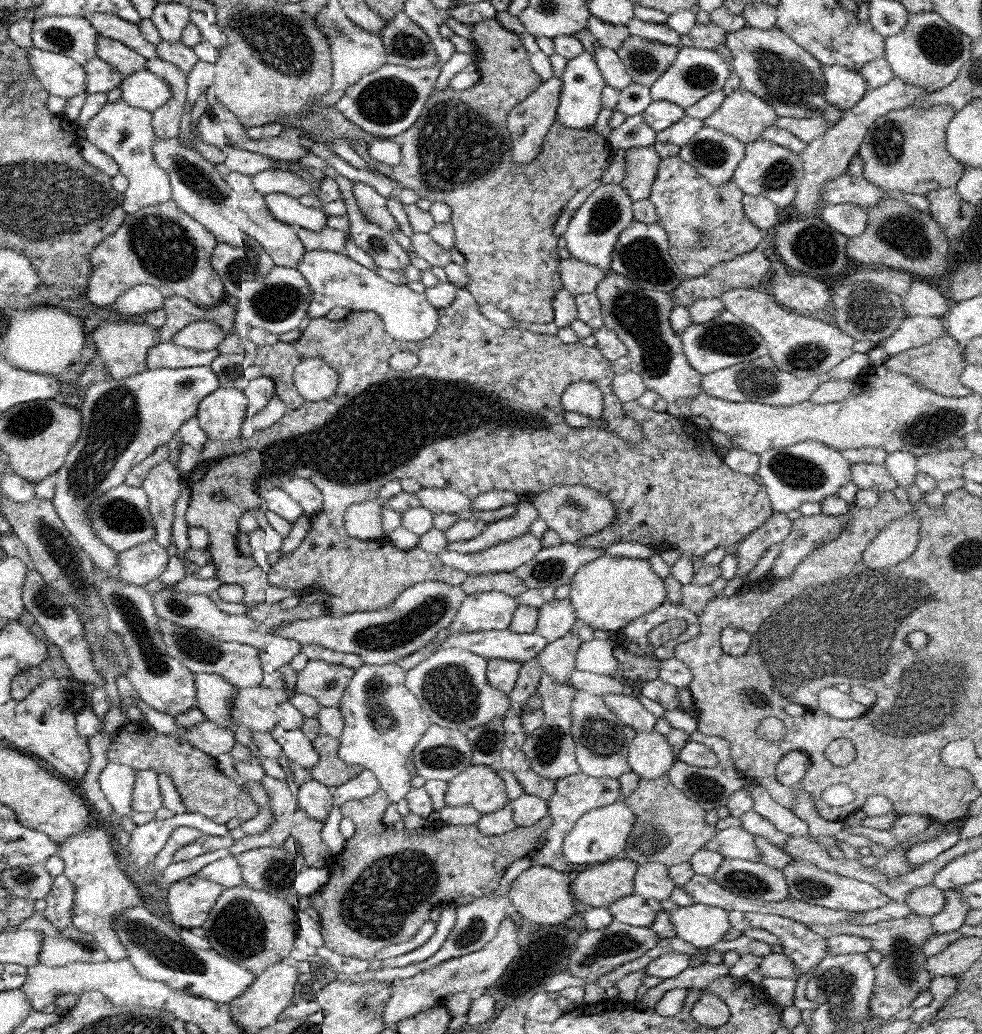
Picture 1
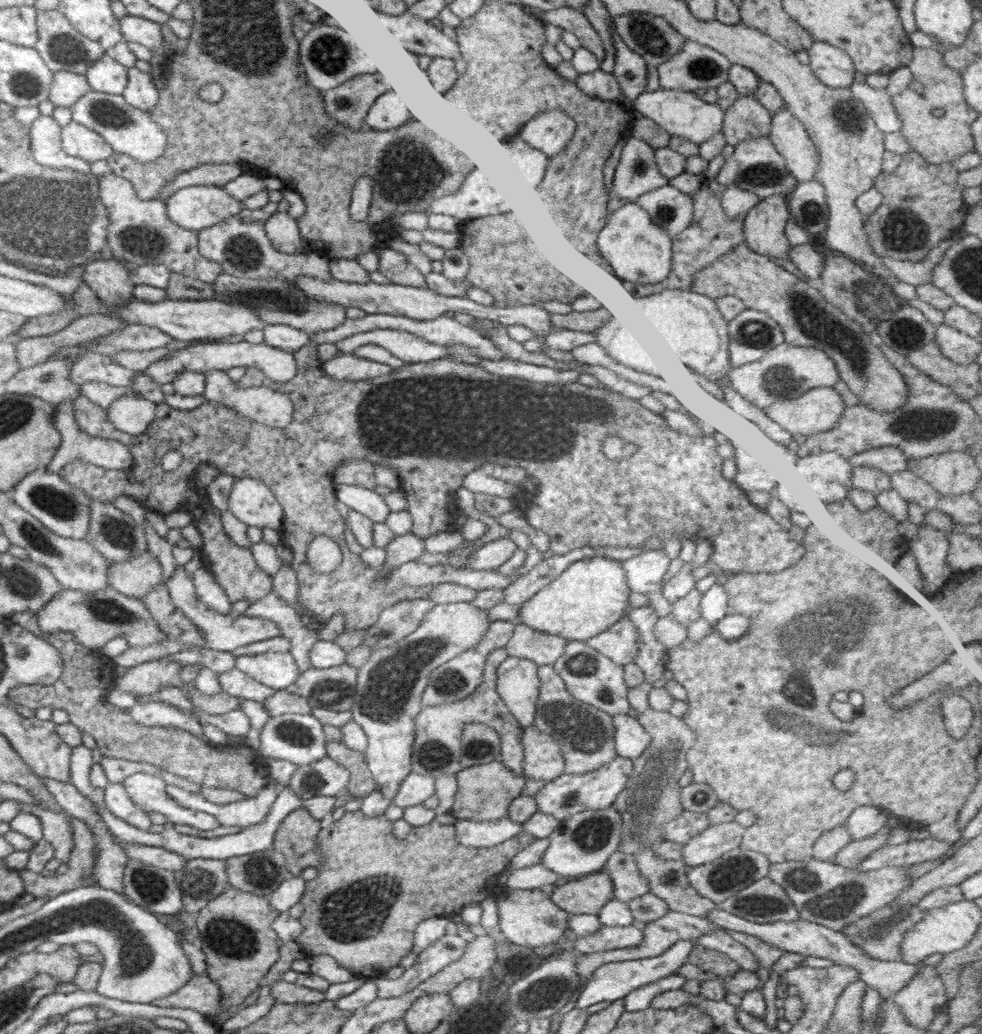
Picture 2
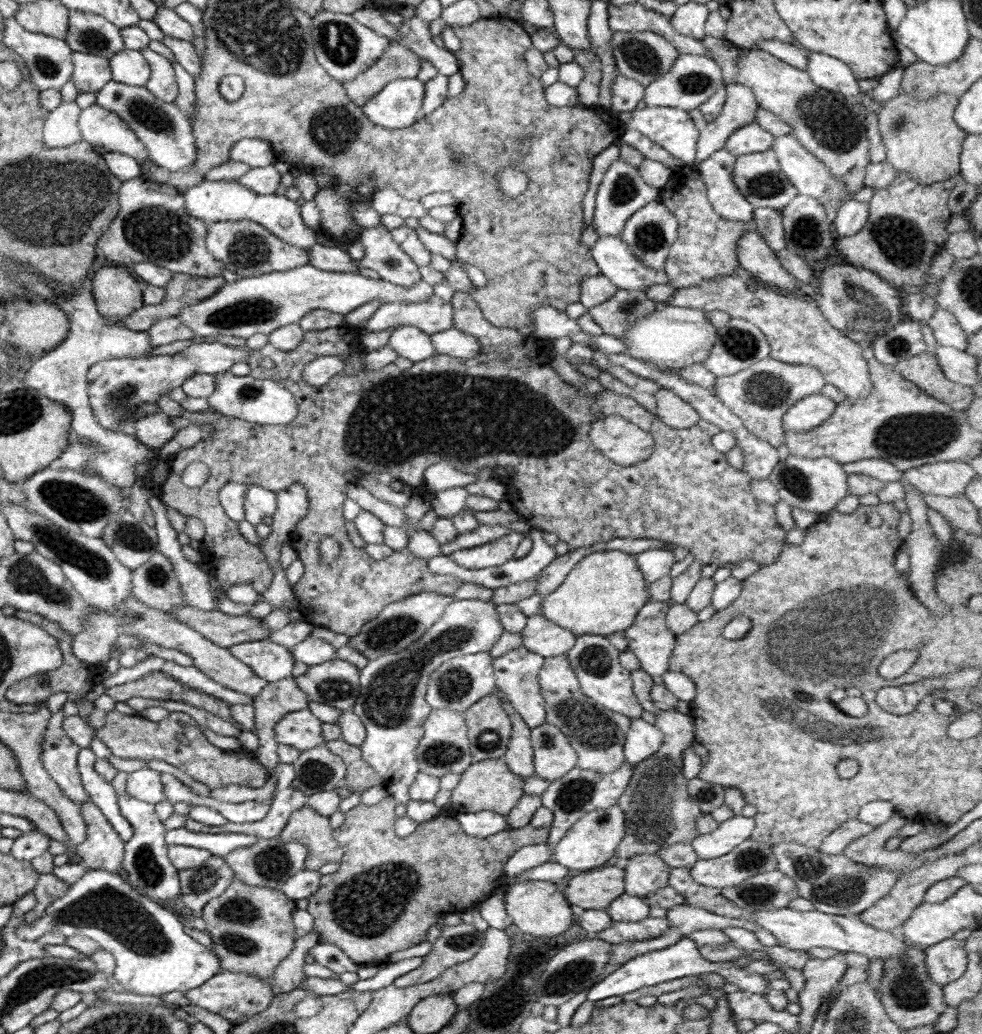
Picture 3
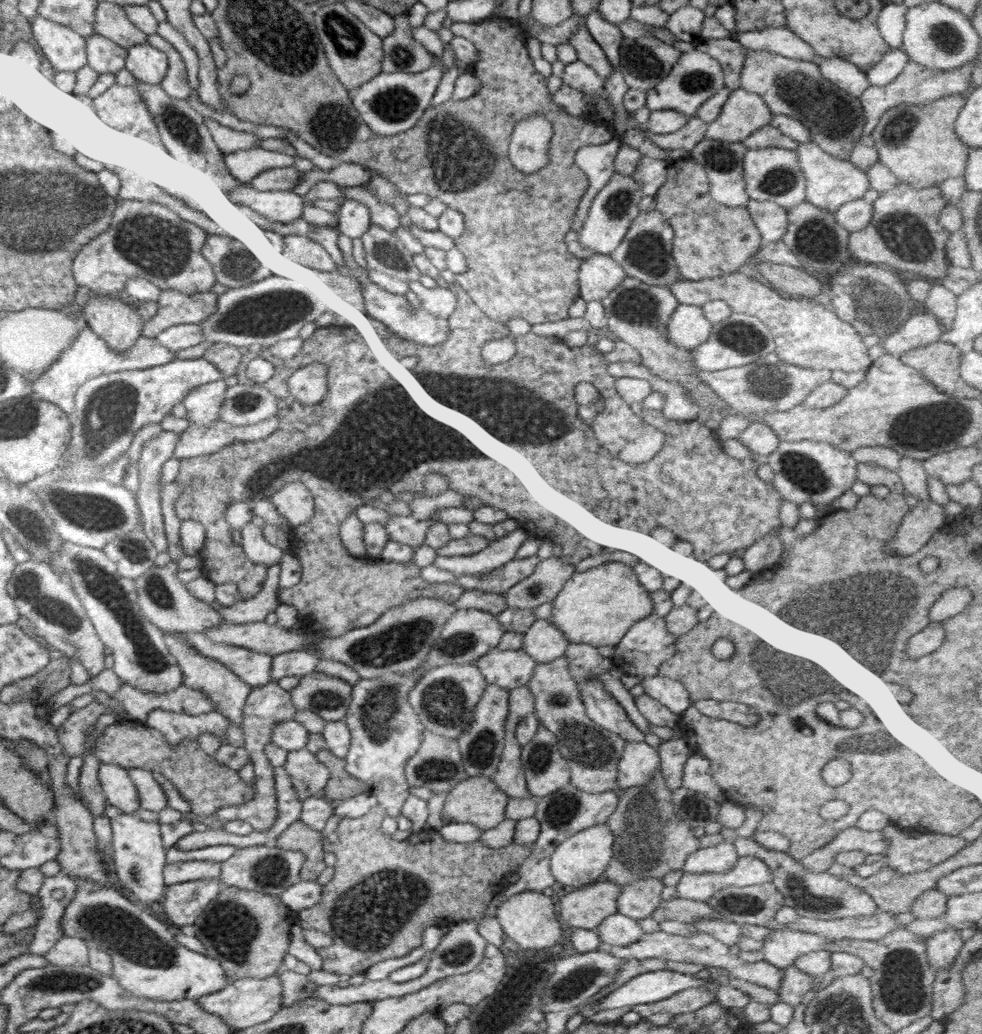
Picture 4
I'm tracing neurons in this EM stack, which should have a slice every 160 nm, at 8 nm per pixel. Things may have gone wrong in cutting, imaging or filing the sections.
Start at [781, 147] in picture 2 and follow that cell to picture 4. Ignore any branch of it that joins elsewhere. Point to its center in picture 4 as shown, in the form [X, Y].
[830, 183]

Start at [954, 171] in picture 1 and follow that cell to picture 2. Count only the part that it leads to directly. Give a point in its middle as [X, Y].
[938, 126]

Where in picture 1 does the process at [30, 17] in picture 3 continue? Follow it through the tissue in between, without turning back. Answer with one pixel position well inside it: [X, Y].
[71, 36]

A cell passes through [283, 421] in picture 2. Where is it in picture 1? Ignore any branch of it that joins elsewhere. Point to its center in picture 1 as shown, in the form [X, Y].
[259, 391]

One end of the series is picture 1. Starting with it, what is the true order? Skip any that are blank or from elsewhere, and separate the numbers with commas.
1, 4, 3, 2

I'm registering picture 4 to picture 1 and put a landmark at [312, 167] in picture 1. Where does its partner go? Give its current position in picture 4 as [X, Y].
[317, 170]

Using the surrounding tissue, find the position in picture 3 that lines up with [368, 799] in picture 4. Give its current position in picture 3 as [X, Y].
[374, 790]

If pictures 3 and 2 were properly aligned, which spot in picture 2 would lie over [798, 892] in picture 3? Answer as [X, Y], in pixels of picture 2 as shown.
[784, 905]

